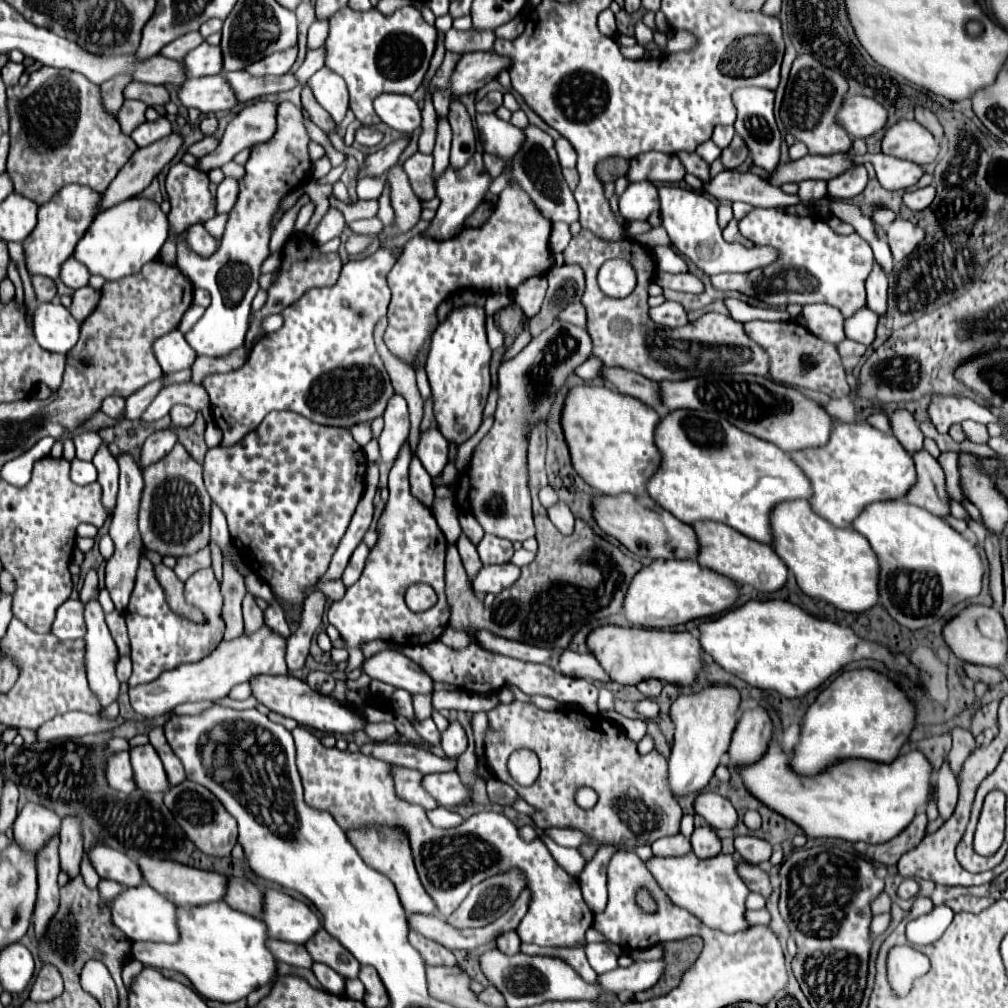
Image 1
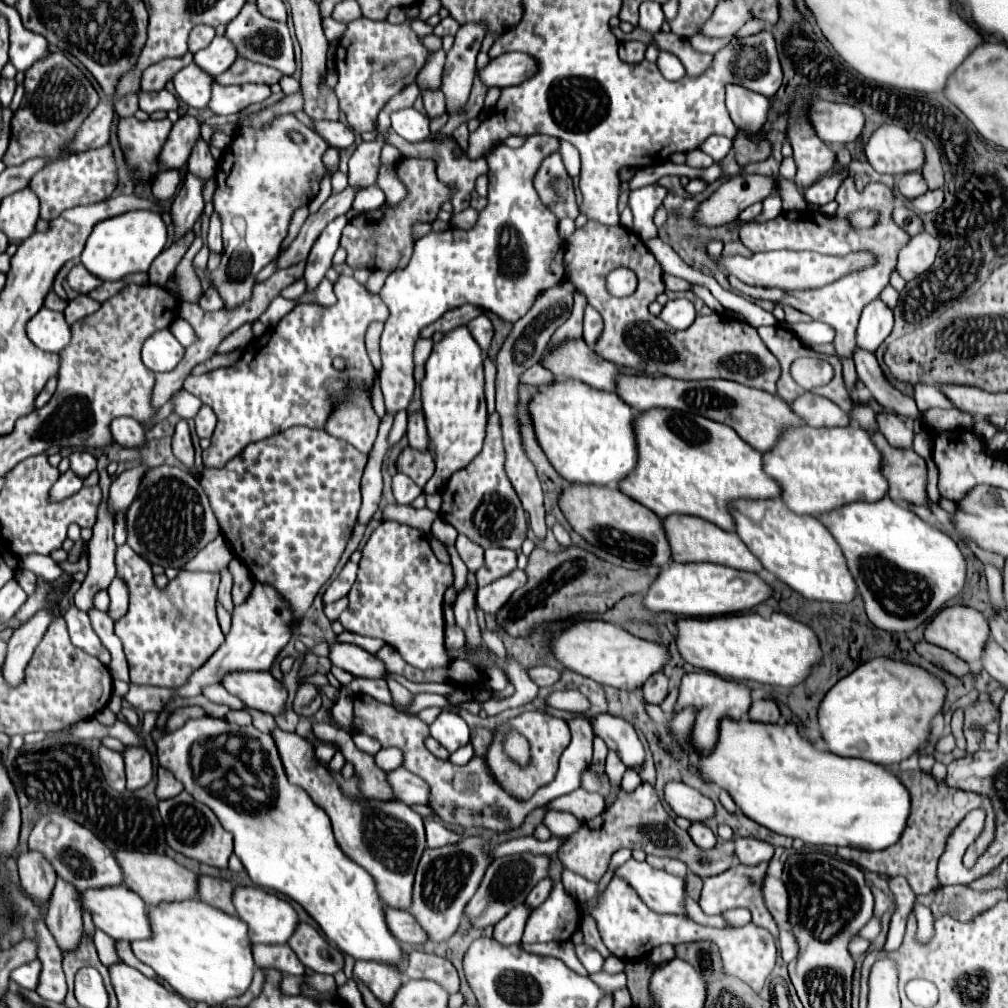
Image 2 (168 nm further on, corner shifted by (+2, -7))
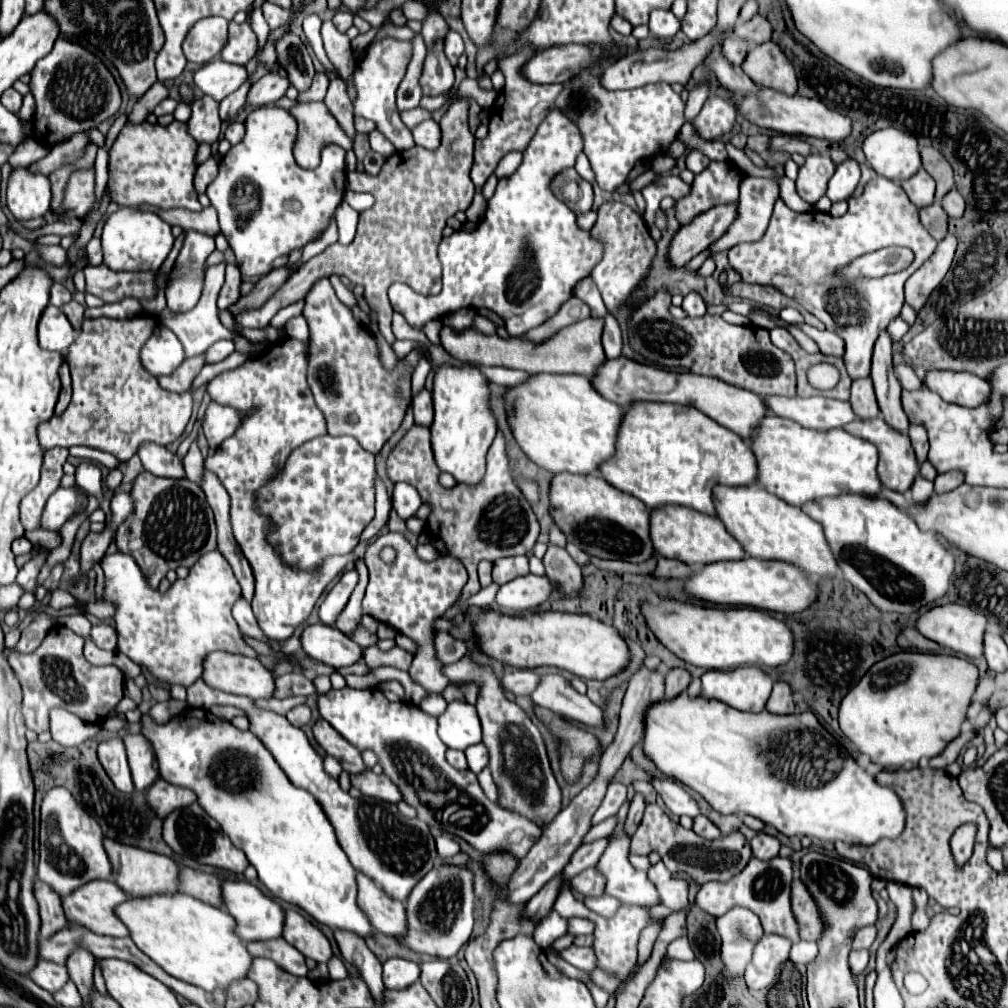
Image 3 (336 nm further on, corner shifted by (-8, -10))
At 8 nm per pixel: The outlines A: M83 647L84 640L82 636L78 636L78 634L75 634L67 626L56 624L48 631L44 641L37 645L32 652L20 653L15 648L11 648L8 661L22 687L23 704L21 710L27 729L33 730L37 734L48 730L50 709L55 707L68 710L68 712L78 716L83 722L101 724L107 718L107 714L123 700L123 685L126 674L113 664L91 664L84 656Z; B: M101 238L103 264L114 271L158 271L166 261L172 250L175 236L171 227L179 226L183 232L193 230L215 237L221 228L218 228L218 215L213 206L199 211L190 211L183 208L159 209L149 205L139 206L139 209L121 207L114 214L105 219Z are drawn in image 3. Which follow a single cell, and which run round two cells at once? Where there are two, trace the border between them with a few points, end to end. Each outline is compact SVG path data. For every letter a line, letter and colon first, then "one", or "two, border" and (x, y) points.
A: one
B: two, border (139, 209), (153, 211), (171, 226)

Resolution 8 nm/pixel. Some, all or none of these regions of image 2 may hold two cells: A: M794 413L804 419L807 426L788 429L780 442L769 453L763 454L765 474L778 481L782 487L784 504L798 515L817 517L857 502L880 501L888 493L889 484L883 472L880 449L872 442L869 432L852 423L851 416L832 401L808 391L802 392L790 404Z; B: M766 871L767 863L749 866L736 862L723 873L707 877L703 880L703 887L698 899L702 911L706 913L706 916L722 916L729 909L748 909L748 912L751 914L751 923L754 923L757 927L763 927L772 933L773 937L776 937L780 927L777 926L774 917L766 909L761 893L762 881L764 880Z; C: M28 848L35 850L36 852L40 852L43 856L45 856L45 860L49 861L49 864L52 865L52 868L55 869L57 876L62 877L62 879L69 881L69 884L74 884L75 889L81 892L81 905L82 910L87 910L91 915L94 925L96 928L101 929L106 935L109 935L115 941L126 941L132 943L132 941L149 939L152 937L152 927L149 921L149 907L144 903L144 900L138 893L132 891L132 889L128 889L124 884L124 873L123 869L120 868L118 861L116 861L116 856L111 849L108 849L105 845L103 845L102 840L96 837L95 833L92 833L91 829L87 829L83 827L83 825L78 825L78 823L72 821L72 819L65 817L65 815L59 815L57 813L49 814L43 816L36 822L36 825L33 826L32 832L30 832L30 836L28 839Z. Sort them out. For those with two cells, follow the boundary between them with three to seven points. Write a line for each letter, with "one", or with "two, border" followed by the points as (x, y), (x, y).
A: two, border (851, 423), (835, 427), (807, 426)
B: one
C: two, border (122, 885), (116, 884), (99, 888), (88, 888), (81, 892)

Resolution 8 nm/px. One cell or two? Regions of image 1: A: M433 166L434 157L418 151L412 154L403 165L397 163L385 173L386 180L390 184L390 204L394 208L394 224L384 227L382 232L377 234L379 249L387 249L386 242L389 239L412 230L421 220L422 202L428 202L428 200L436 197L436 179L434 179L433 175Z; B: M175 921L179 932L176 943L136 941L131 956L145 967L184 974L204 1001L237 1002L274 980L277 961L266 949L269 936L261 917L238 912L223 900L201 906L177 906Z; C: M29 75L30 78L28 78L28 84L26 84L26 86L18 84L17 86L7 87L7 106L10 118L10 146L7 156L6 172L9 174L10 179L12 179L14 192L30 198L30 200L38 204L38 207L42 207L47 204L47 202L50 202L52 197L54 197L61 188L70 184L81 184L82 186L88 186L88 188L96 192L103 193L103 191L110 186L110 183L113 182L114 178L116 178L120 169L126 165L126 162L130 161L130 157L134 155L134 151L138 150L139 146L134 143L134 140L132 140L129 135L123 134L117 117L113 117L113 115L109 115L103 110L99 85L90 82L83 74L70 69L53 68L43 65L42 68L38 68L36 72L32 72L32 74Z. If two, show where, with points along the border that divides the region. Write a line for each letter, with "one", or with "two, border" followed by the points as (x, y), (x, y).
A: two, border (403, 165), (402, 168), (408, 177), (413, 193), (422, 201)
B: one
C: one

